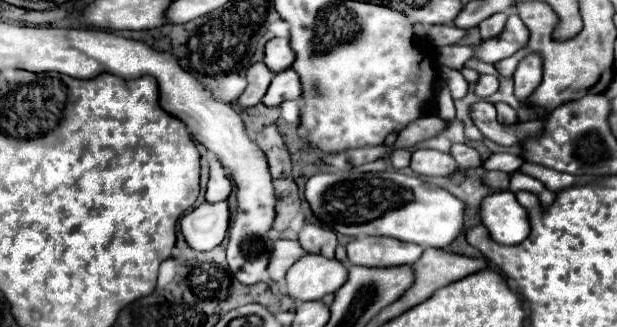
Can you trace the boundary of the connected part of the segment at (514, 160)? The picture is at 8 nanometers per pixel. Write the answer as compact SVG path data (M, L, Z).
M497 152L497 154L491 154L489 160L485 162L485 168L487 170L501 170L501 172L517 172L521 168L521 160L519 156L515 154L507 154L507 152Z

